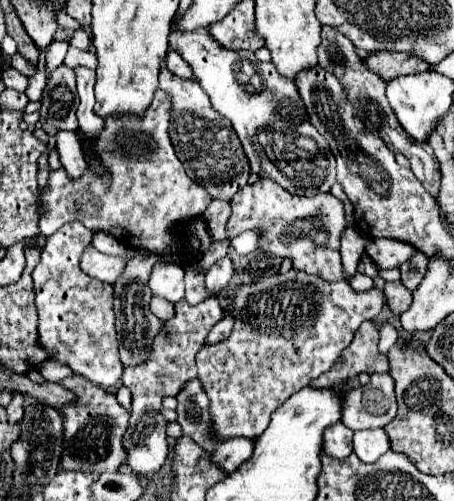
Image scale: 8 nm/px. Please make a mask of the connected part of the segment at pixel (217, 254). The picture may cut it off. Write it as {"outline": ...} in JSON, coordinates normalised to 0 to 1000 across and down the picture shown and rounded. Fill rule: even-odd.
{"outline":[[[507,479],[469,481],[463,499],[441,519],[443,539],[454,545],[458,537],[485,515],[502,507]]]}

